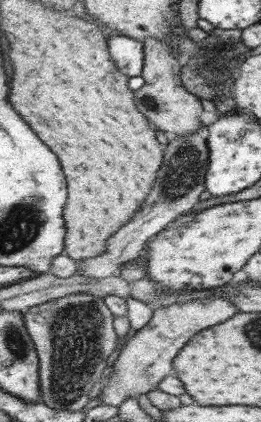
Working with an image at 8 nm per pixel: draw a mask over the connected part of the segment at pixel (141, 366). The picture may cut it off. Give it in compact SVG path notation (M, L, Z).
M221 295L210 299L199 299L182 304L159 306L152 309L152 320L141 328L136 336L129 338L118 359L114 363L114 372L110 374L108 384L104 386L98 400L100 405L120 406L128 397L137 398L156 389L170 374L174 374L174 360L182 348L193 336L207 328L234 318L238 314L238 306Z

